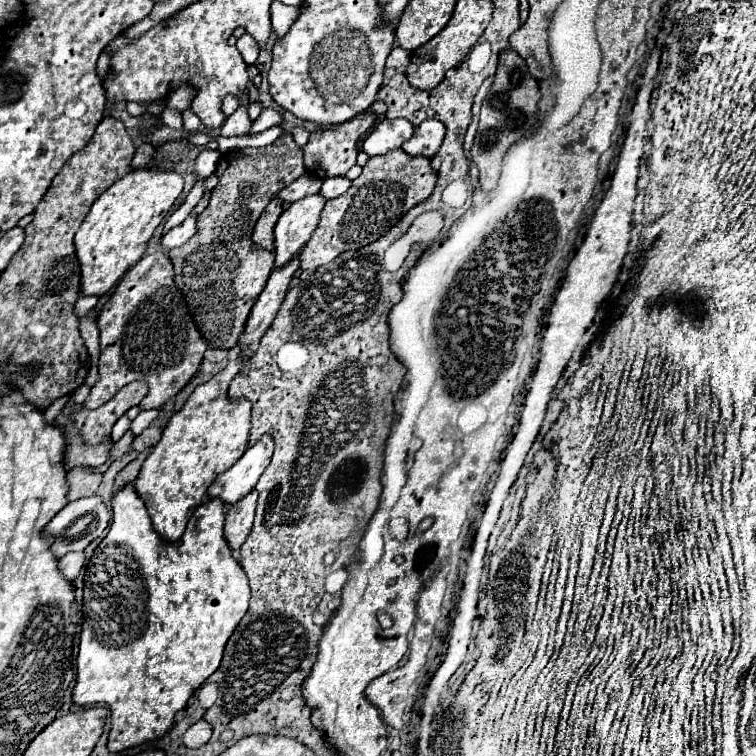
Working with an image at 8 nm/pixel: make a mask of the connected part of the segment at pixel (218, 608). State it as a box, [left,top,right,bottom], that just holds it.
[72,486,250,752]

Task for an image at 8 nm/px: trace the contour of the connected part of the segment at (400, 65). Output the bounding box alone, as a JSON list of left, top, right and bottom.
[388,46,410,70]

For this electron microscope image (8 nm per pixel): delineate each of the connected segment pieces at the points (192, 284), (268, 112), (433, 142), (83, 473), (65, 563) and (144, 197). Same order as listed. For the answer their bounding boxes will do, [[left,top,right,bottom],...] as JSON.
[[170,132,306,350],[250,108,282,134],[402,118,446,158],[68,466,102,502],[60,550,86,580],[74,170,184,296]]

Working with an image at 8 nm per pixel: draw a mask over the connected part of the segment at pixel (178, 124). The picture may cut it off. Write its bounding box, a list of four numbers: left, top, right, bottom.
[158,108,182,130]

